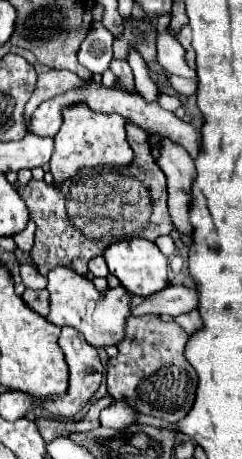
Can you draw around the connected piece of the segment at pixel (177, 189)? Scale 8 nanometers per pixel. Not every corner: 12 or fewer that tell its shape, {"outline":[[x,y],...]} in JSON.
{"outline":[[164,138],[156,164],[168,180],[168,210],[178,232],[192,238],[188,218],[196,166]]}

